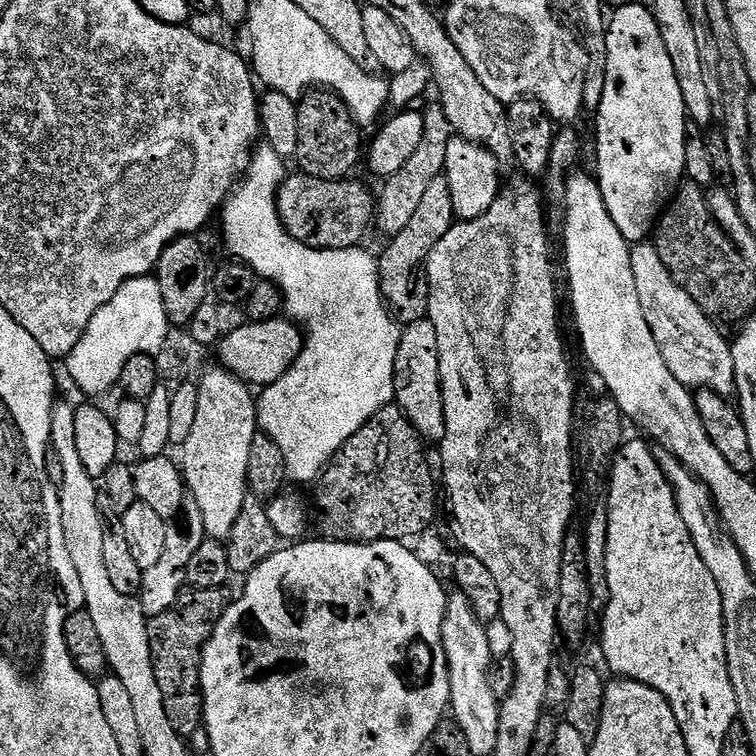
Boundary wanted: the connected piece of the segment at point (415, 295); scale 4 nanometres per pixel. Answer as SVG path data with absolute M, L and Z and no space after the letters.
M444 176L434 178L422 203L418 206L414 218L410 218L406 230L387 241L388 249L379 253L380 292L384 296L384 303L393 320L405 325L416 323L428 315L428 269L430 250L438 246L438 242L447 234L457 219L454 205L450 198L450 186Z

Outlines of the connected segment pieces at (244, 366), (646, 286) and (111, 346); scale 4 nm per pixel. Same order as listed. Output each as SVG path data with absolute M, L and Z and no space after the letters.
M287 318L247 322L220 340L218 364L249 386L267 386L278 382L278 378L282 378L282 374L294 366L298 354L304 349L305 339L303 331Z
M641 242L632 248L632 269L634 286L638 286L638 302L642 302L642 314L646 314L646 322L654 334L654 342L658 342L658 350L662 350L662 358L666 358L670 374L674 374L674 378L678 378L678 382L685 384L689 390L709 388L717 396L731 397L736 391L736 382L729 337L724 337L718 324L710 320L695 304L694 298L676 284L652 242Z
M155 275L134 278L123 284L118 294L114 294L114 298L110 298L110 302L106 302L106 306L102 306L94 318L90 318L90 326L86 326L78 346L74 346L66 358L68 376L85 392L85 397L102 394L119 385L122 366L126 366L130 358L138 354L155 357L162 349L169 329L162 290Z

